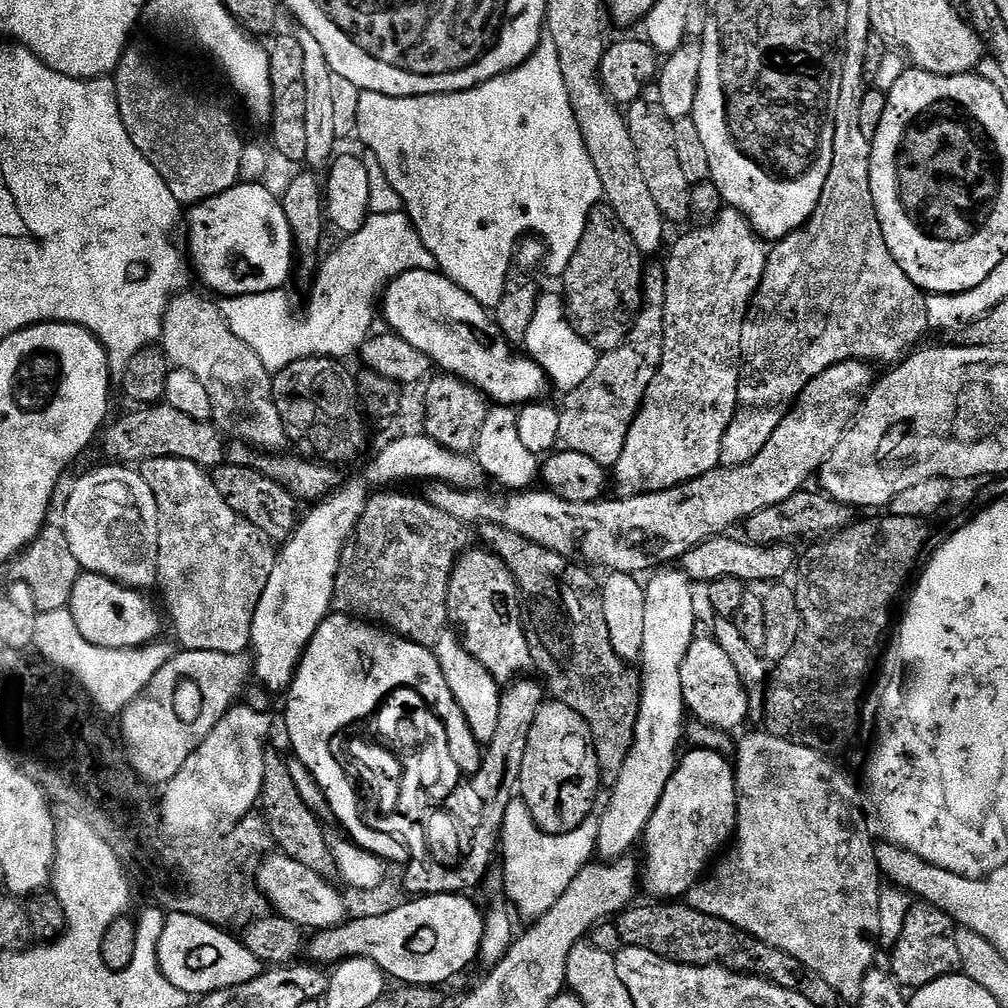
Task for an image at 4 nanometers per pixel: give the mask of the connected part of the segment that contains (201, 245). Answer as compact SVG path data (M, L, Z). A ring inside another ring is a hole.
M243 182L236 183L232 188L224 193L218 194L216 197L211 197L209 200L204 200L199 204L191 205L186 212L186 228L188 224L188 248L186 244L186 252L190 257L191 267L200 275L200 280L209 288L209 293L215 294L220 298L229 296L249 296L250 294L262 294L263 292L274 292L283 289L284 283L288 280L288 275L292 272L292 256L294 260L294 241L292 239L292 231L290 230L290 222L286 222L286 214L283 206L280 205L280 196L277 193L272 193L270 189L263 188L263 183L246 184Z

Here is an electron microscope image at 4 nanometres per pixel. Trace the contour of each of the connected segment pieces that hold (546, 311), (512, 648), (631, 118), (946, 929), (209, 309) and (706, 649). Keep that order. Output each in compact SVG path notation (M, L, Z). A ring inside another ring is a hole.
M541 295L534 310L534 322L530 322L530 330L526 334L523 347L527 355L545 372L549 381L555 387L557 384L564 394L574 390L574 386L582 386L582 382L586 382L590 370L594 370L598 355L596 349L574 330L574 326L568 320L566 305L559 295Z
M477 546L461 551L450 574L448 615L464 635L463 647L480 660L497 681L508 684L532 665L522 619L522 597L514 574L491 550Z
M641 98L627 105L626 119L630 130L630 142L634 142L634 150L638 154L638 166L642 166L642 178L646 178L646 186L650 195L662 210L665 221L680 224L692 216L690 210L690 185L682 165L678 163L678 154L674 151L674 126L672 120L662 110L655 99Z
M913 903L910 914L906 914L906 926L902 929L902 938L890 949L892 965L890 971L896 980L908 990L938 982L938 978L951 976L960 972L958 942L956 941L957 925L942 910L933 904Z
M181 291L169 300L164 311L164 334L162 337L162 351L175 367L182 370L190 370L198 382L202 382L202 387L206 389L206 394L210 394L210 406L212 407L212 420L218 425L225 437L233 441L247 444L256 450L263 450L268 454L276 454L281 451L283 444L289 443L286 430L282 426L282 418L278 414L278 406L274 406L272 397L273 373L262 366L262 358L242 342L230 330L219 303L207 295L199 296L196 292Z
M697 638L692 641L683 662L682 678L687 711L691 715L693 712L699 723L707 724L709 728L733 730L742 727L744 719L749 719L750 701L740 672L730 660L730 654L726 654L715 639Z

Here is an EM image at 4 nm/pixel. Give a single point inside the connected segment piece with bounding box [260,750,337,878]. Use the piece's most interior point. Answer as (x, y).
(297, 832)

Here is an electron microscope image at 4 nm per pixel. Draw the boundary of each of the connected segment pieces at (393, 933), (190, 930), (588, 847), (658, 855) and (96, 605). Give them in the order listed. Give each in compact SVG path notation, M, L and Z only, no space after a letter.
M442 893L438 896L417 895L408 898L405 904L384 912L381 916L364 916L361 920L349 919L339 928L325 928L317 931L311 937L311 963L316 966L335 966L344 961L361 956L373 960L384 971L385 977L392 976L401 985L423 984L425 986L444 986L447 980L452 980L463 968L468 968L480 954L480 943L484 933L485 913L472 900L467 900L464 894Z
M171 913L165 919L162 938L158 942L158 962L162 974L170 982L170 986L178 986L178 990L185 992L189 998L203 998L209 996L211 992L233 988L258 978L262 971L260 960L254 954L250 954L250 950L246 950L243 939L236 937L235 940L231 934L233 934L231 931L204 921L200 917Z
M514 798L506 809L505 820L502 822L499 847L504 850L503 895L512 899L511 907L524 916L538 918L566 894L566 886L574 882L584 865L593 859L596 852L599 819L590 815L573 832L561 836L547 836L524 805L523 800Z
M693 747L691 751L679 757L676 773L670 778L642 837L643 883L656 895L653 897L664 902L687 897L736 830L736 773L729 757L709 748Z
M81 571L67 609L74 614L74 622L78 622L78 630L82 630L86 642L103 648L143 648L153 643L160 632L160 612L144 596L147 595L143 591L128 588L102 574Z

